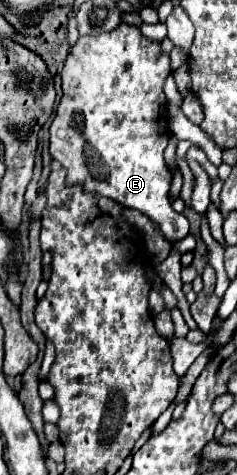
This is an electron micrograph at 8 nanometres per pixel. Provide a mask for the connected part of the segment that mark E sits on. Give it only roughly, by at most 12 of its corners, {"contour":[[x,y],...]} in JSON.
{"contour":[[122,22],[64,62],[70,184],[190,232],[168,198],[170,56]]}

